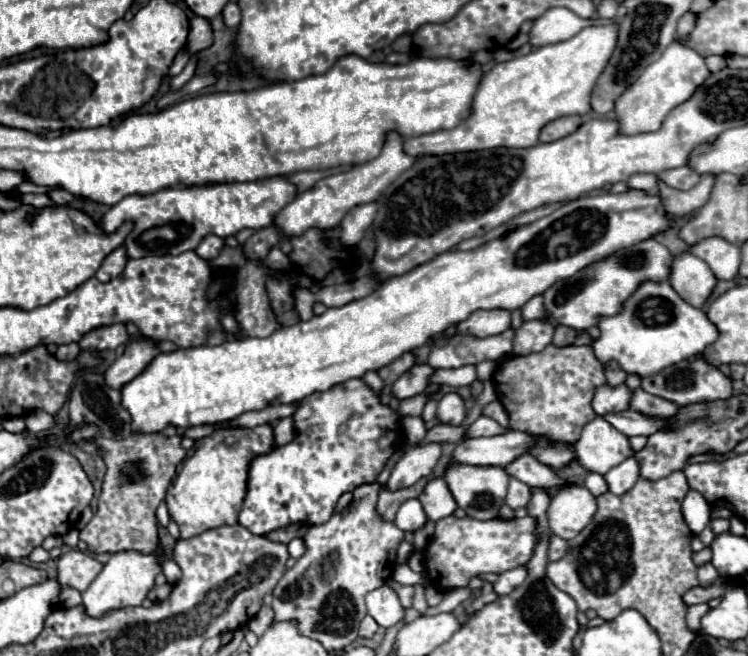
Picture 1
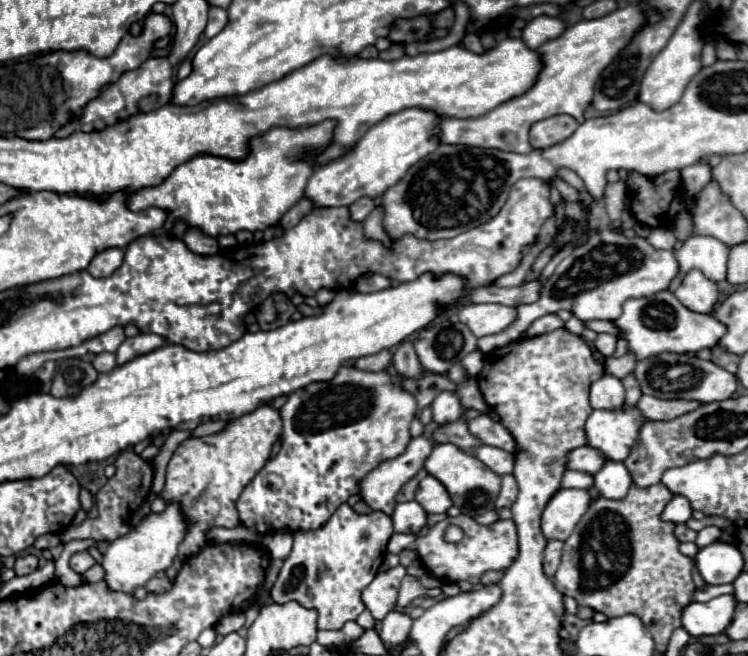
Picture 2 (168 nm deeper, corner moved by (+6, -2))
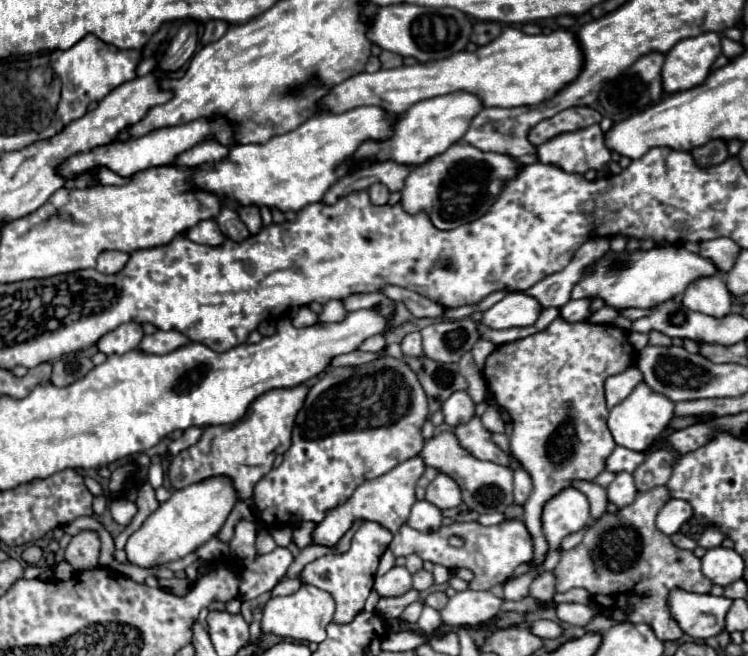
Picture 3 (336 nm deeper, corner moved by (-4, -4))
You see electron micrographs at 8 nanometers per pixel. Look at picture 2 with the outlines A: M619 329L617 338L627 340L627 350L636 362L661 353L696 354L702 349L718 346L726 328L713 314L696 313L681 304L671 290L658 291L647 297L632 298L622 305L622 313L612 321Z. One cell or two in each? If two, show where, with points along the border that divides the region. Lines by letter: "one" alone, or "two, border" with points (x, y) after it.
A: one

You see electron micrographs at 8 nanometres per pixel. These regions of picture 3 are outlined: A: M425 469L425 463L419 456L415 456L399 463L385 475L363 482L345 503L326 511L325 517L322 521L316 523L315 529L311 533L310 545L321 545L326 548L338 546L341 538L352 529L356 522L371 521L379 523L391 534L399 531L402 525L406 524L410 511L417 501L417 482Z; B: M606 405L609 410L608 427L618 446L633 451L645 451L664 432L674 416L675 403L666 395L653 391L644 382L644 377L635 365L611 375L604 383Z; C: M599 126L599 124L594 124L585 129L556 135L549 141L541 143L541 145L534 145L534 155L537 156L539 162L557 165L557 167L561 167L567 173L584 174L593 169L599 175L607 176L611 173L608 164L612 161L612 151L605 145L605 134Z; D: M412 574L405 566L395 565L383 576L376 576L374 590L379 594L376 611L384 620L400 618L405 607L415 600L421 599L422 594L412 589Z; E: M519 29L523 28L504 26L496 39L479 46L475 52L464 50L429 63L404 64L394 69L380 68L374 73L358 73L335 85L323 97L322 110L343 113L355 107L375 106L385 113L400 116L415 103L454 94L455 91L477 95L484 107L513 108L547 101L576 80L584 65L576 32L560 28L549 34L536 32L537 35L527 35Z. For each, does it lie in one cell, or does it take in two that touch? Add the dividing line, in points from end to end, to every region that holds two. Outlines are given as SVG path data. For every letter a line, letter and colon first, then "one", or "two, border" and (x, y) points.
A: one
B: two, border (643, 382), (626, 396), (610, 410)
C: one
D: two, border (411, 589), (396, 596), (380, 597)
E: one

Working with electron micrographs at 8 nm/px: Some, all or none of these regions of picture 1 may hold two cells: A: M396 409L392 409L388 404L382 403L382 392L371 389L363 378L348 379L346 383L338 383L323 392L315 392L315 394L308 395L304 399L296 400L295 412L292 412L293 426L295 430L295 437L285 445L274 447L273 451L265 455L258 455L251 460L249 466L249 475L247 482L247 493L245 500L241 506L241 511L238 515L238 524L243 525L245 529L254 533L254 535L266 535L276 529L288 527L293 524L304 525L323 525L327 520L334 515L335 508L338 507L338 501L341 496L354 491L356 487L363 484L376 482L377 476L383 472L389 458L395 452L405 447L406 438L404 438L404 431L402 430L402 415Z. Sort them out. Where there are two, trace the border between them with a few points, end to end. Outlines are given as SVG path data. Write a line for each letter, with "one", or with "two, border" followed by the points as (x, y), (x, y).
A: one

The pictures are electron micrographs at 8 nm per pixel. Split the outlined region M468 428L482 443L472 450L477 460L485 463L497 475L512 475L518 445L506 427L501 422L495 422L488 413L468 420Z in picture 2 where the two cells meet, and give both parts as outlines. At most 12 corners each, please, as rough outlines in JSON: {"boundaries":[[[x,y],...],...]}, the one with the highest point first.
{"boundaries":[[[489,413],[468,420],[482,444],[518,453],[515,437]],[[481,444],[472,450],[477,460],[497,475],[513,474],[513,453]]]}

